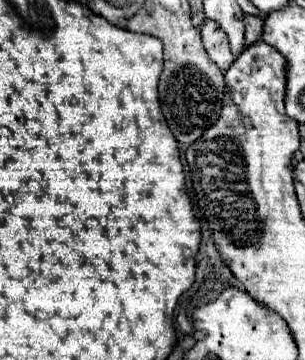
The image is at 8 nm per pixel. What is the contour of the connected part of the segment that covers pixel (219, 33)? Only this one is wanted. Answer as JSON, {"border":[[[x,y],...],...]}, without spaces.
{"border":[[[205,21],[201,25],[201,37],[203,37],[203,45],[205,45],[209,59],[221,71],[227,71],[231,67],[231,63],[235,61],[235,57],[229,51],[229,41],[227,41],[227,35],[223,33],[223,29],[213,21]]]}

